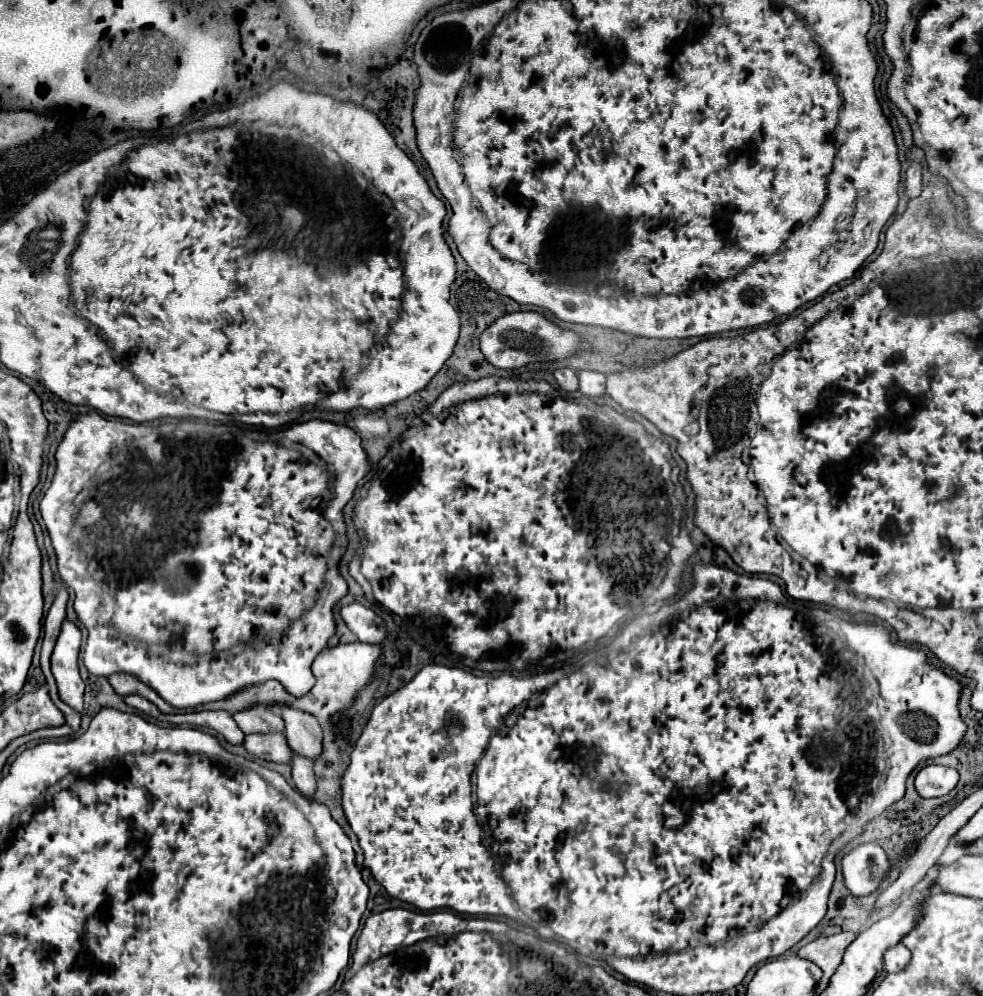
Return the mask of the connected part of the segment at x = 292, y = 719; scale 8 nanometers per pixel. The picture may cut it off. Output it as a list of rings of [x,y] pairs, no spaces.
[[[280,706],[280,716],[284,720],[288,746],[298,754],[316,760],[322,752],[322,728],[318,724],[318,718],[290,706]]]

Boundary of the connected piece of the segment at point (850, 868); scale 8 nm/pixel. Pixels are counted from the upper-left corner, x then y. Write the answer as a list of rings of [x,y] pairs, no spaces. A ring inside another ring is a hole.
[[[866,842],[844,854],[842,870],[846,888],[854,896],[866,896],[878,888],[882,878],[886,878],[890,862],[878,844]]]

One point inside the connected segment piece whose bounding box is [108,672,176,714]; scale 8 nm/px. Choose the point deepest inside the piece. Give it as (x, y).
(124, 684)

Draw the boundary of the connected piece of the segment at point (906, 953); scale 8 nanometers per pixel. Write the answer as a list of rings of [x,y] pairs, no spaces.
[[[900,942],[894,948],[888,948],[884,954],[884,968],[886,972],[898,972],[902,970],[910,960],[910,950]]]

